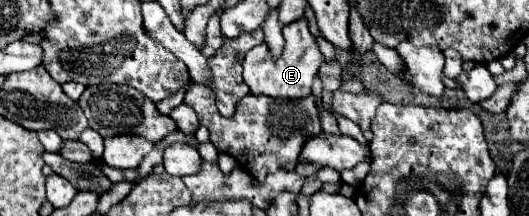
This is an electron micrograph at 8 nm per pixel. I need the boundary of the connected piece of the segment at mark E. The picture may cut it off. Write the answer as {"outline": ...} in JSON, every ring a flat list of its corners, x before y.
{"outline":[[306,17,286,25,282,29,284,33,284,43,286,47,282,49,282,55,278,59,272,57,272,53,268,53,268,45,260,43,254,49,250,49,242,61,244,67,244,83,250,87,250,93,254,95,270,95,270,97,288,97,288,99,296,99,296,97,306,97,310,95,310,87,314,77,318,75,318,69,324,61,316,39,310,35,308,31,308,21]]}

